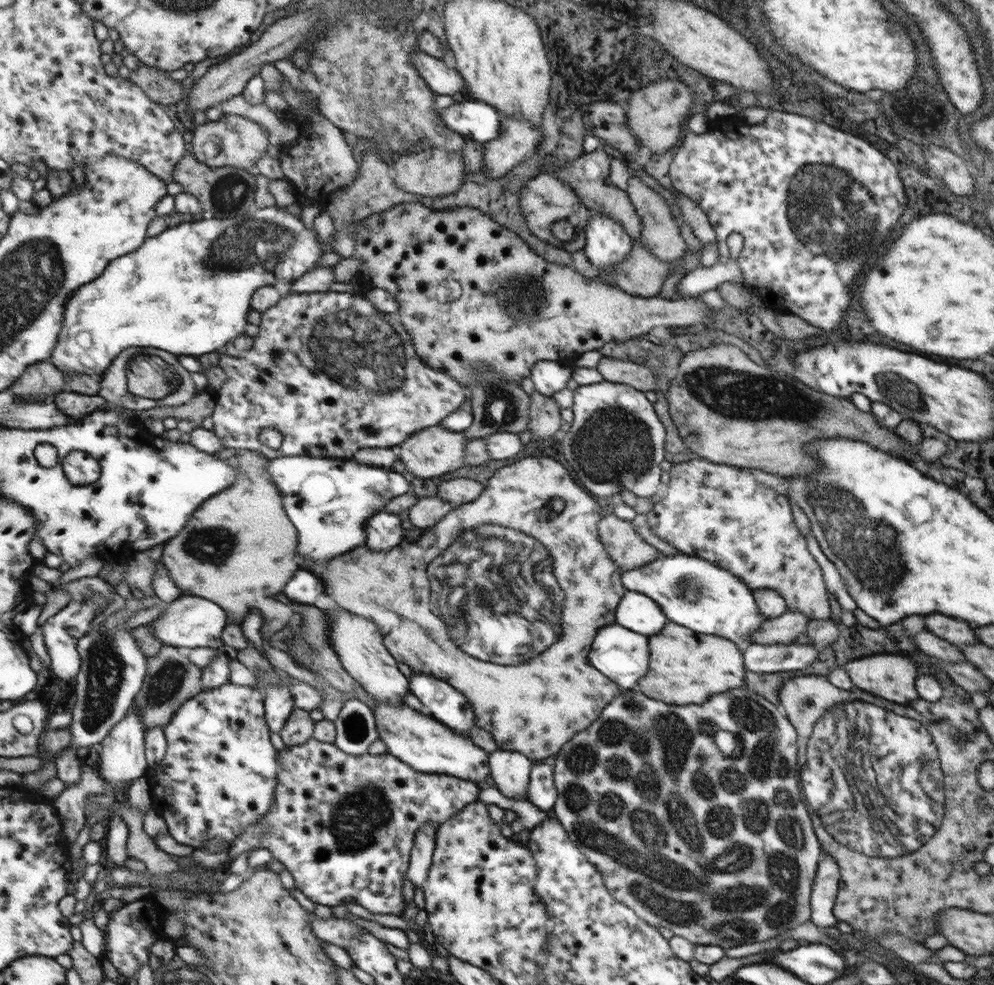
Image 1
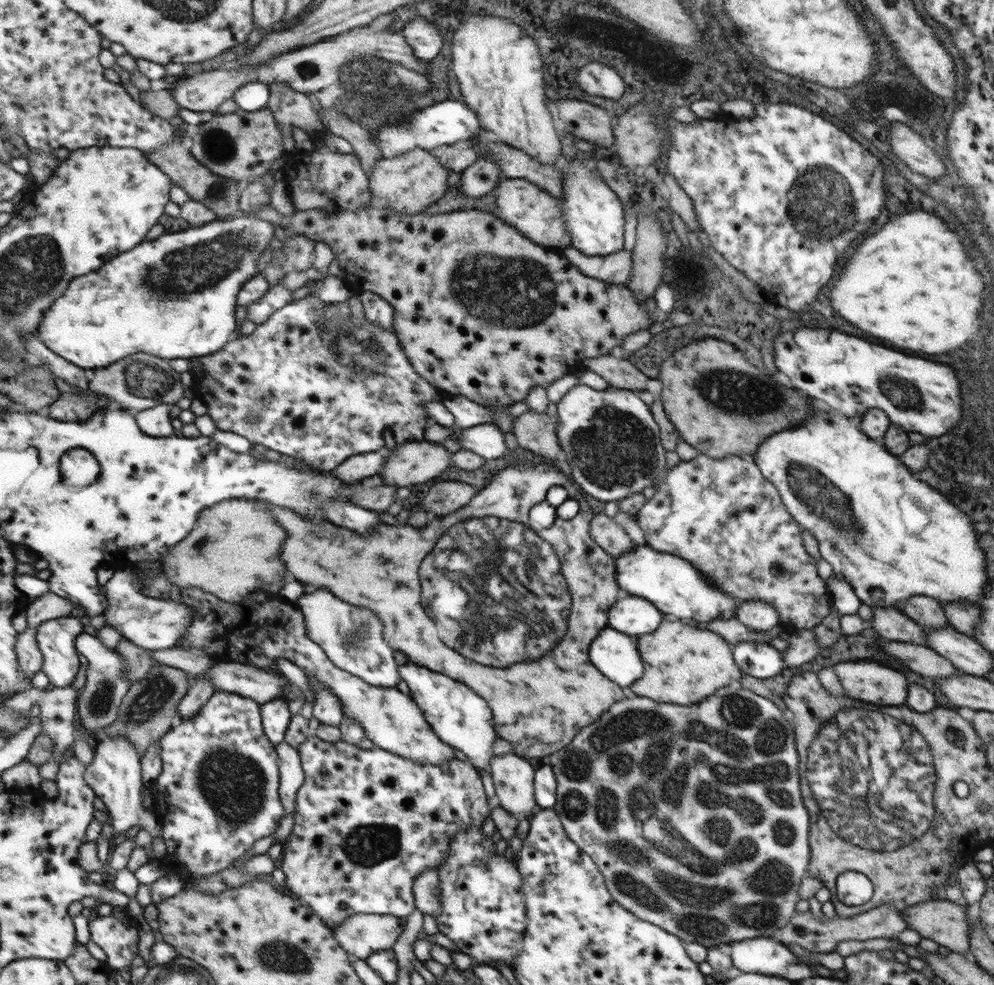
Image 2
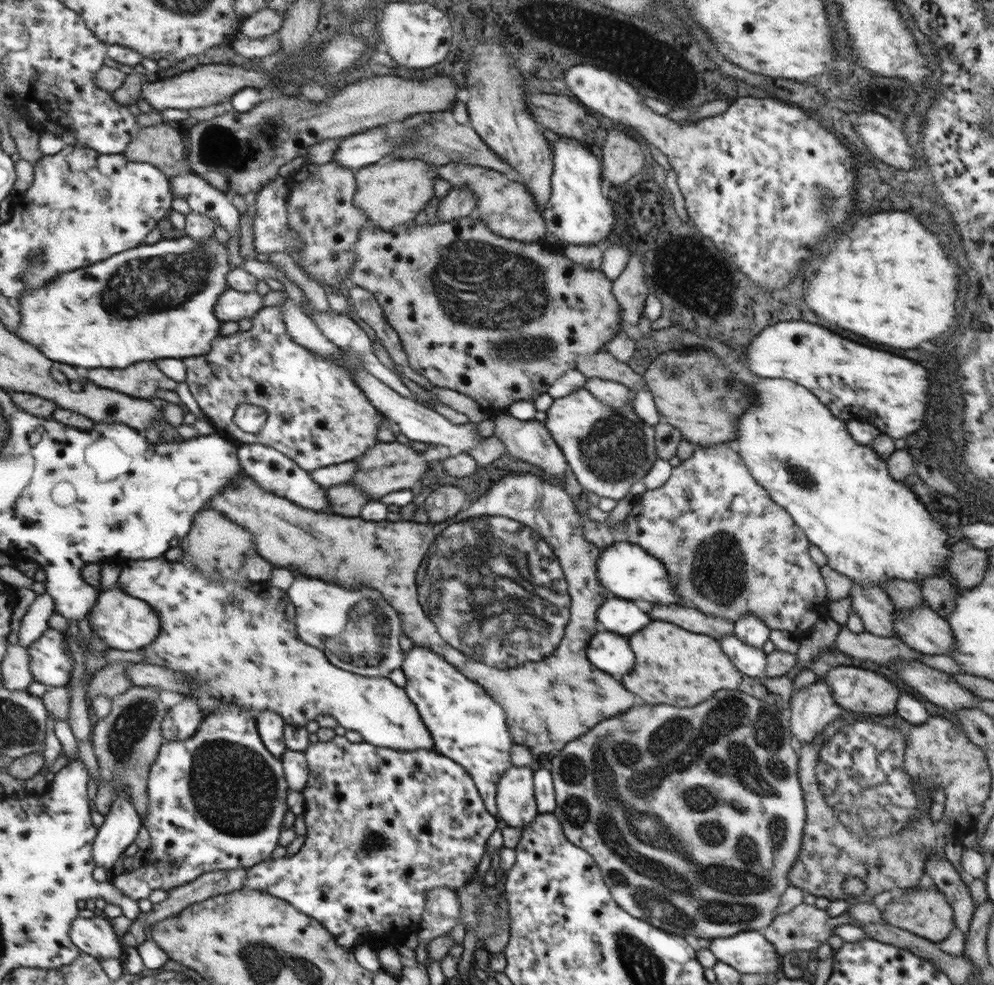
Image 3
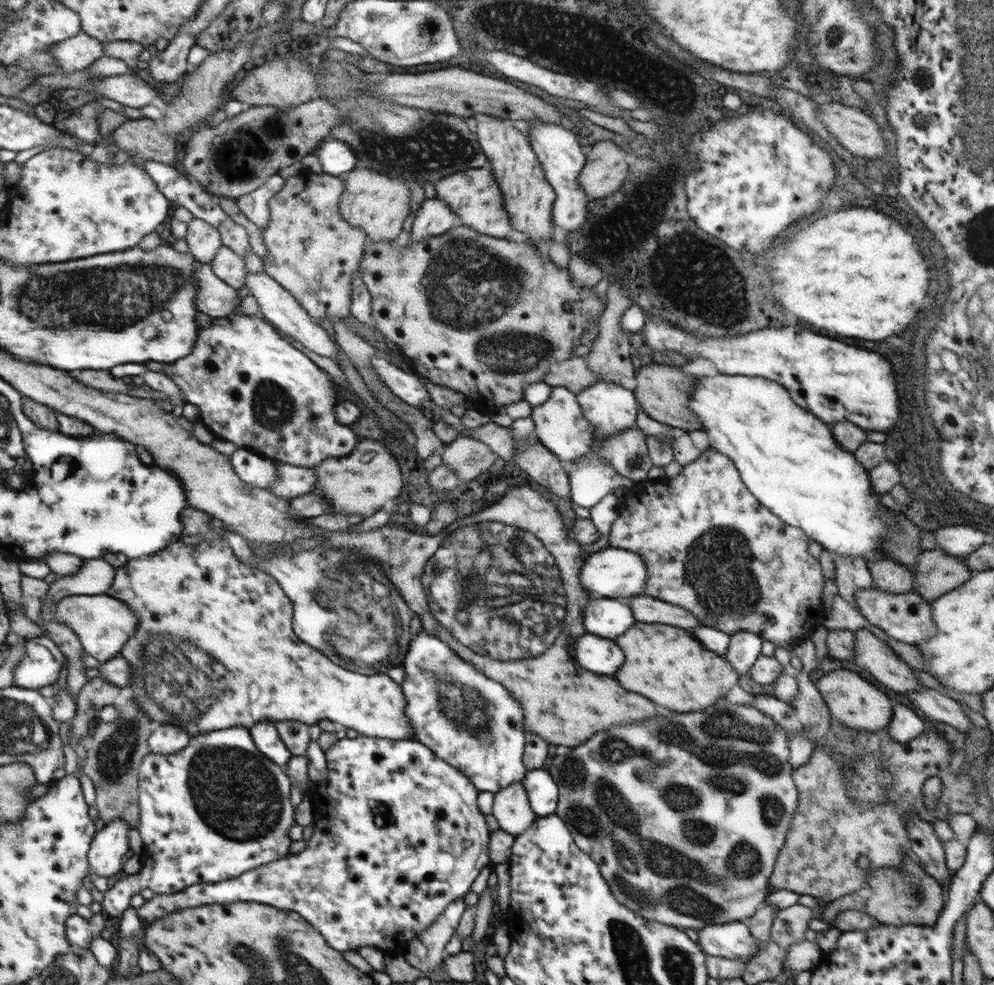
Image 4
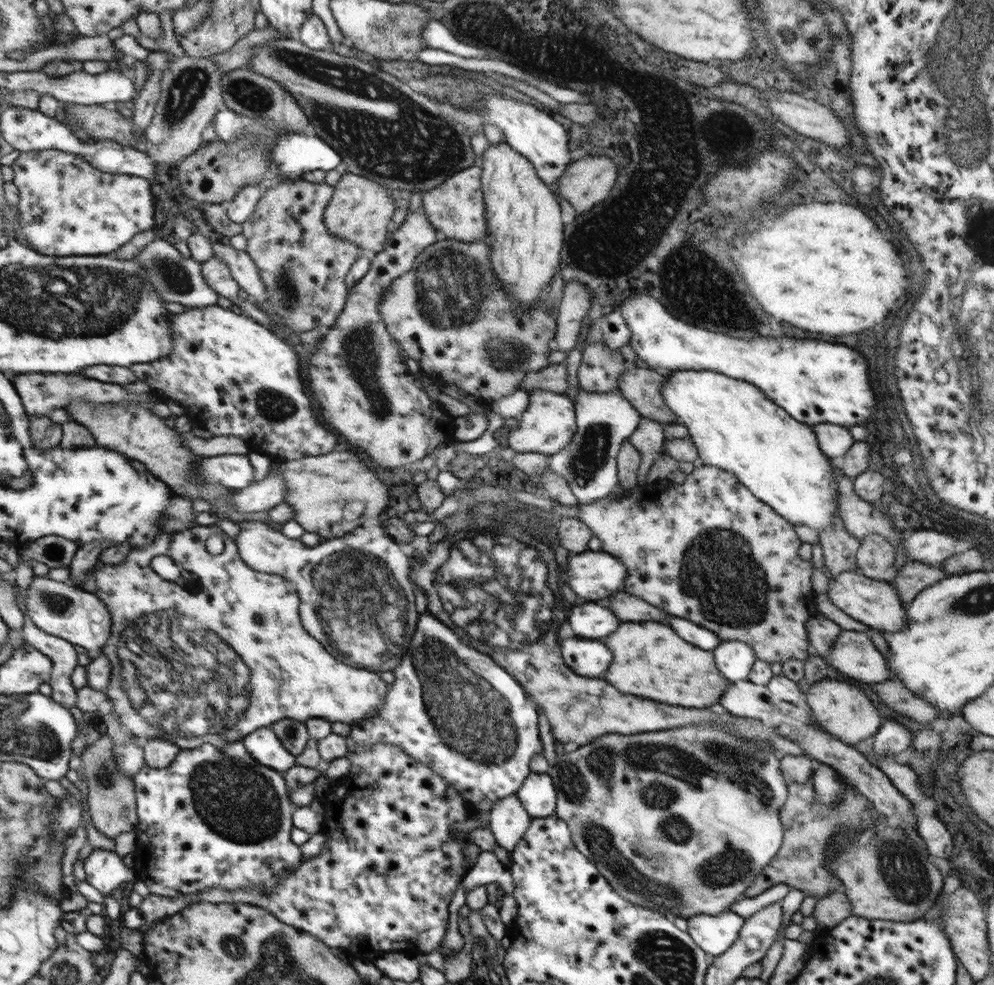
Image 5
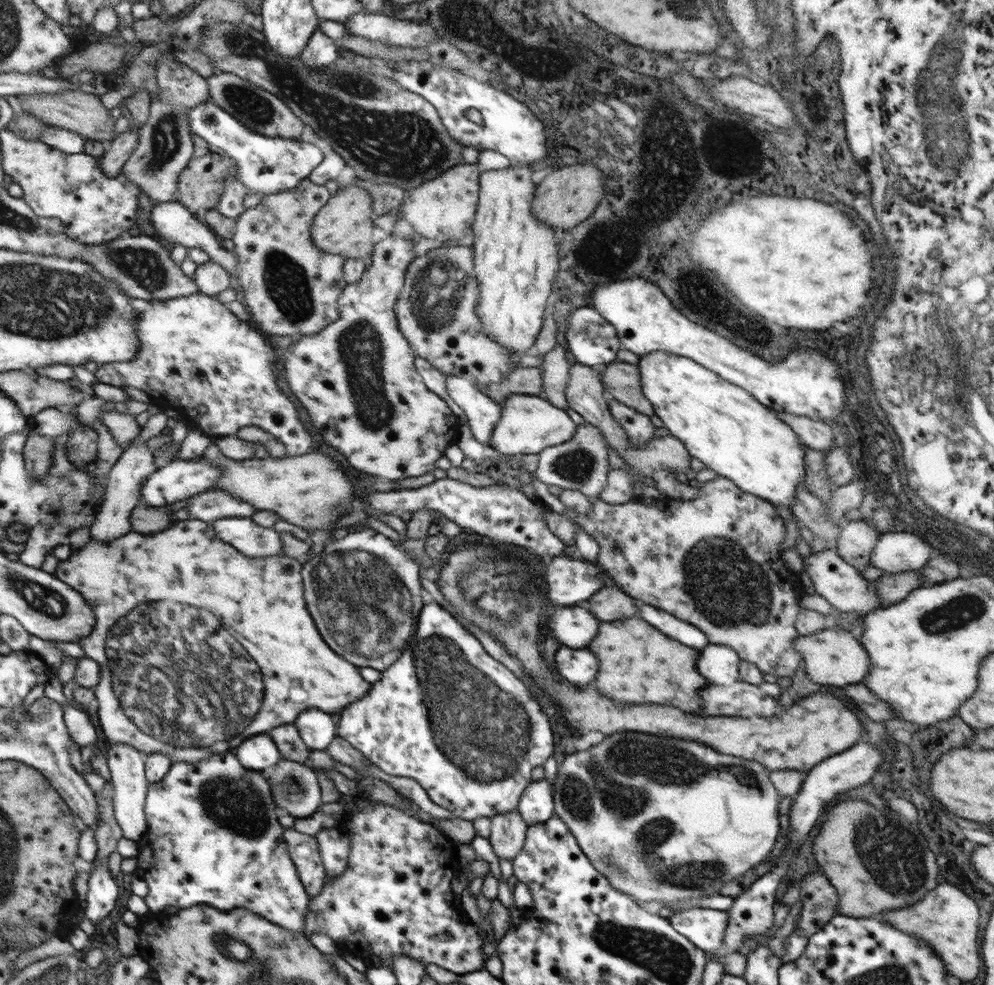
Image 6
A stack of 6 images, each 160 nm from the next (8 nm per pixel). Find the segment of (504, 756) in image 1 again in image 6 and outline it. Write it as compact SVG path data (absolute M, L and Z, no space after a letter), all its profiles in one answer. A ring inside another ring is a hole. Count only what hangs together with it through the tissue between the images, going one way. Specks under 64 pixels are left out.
M517 810L501 813L490 818L490 833L487 840L498 859L511 862L522 850L528 830L526 821Z

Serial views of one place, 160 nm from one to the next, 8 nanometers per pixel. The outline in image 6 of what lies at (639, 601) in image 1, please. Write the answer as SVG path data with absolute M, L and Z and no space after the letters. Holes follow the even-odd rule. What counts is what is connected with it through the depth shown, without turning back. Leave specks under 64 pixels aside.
M569 606L551 614L548 620L548 636L553 634L559 646L567 648L586 647L598 634L600 620L585 607Z

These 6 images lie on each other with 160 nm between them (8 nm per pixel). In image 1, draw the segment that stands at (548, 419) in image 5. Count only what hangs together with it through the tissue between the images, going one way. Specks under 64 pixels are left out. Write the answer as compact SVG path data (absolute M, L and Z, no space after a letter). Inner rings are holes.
M599 381L578 385L572 392L573 420L561 440L563 457L573 468L575 480L595 496L609 498L622 490L653 498L659 484L659 462L665 456L665 430L653 412L651 402L631 385Z

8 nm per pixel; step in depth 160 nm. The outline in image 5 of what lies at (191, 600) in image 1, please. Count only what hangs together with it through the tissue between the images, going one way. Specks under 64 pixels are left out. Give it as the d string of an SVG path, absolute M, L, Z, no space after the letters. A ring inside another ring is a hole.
M35 575L26 592L22 592L18 584L14 589L25 616L31 617L40 629L68 640L71 644L82 646L91 656L103 654L104 647L112 635L114 616L102 597L79 586L69 586L66 582L49 579L47 575Z

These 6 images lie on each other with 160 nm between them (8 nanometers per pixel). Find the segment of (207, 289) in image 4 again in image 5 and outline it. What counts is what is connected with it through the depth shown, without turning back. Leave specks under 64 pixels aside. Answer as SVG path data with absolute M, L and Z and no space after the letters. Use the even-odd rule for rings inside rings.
M155 239L146 246L136 258L146 270L146 275L155 285L161 298L167 302L178 302L186 308L213 306L219 302L219 293L205 282L203 266L193 257L186 257L174 244L165 240Z

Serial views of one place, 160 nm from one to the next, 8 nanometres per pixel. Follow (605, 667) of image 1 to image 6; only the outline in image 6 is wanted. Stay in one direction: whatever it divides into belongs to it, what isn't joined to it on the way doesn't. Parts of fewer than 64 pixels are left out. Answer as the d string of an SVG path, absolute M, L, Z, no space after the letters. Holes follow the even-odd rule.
M559 646L555 652L555 664L559 664L560 674L565 680L571 680L575 688L589 684L597 672L597 660L586 647L574 649Z

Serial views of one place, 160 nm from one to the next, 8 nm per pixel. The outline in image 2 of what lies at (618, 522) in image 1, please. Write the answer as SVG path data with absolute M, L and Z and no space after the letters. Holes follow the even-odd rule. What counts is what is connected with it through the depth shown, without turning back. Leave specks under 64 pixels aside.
M602 512L597 513L591 520L590 533L603 552L614 560L634 548L634 544L627 537L625 530L617 525L612 517L608 517Z

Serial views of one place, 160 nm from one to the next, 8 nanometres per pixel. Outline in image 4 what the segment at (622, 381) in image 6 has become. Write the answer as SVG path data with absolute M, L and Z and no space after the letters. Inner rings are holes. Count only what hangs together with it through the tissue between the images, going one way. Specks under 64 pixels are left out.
M651 363L636 370L634 379L636 385L632 393L635 395L639 412L671 428L679 428L685 432L702 430L697 416L687 408L696 382L695 376L683 373L676 366Z

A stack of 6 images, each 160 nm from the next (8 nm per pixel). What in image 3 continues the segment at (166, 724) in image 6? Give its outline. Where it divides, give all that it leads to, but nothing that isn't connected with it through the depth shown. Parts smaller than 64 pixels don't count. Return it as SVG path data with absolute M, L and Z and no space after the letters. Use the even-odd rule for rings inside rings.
M160 557L152 560L129 562L128 565L123 568L118 584L131 596L146 600L162 616L162 634L160 634L158 640L151 646L142 649L146 656L145 663L164 666L191 676L193 680L195 680L195 682L193 682L194 688L189 694L185 694L185 697L195 698L195 700L197 700L199 708L201 708L202 713L205 714L204 718L215 709L219 709L221 706L227 706L227 704L239 704L239 706L243 706L243 708L249 709L255 718L259 716L259 713L266 710L278 712L286 720L286 724L304 725L307 724L307 722L311 722L311 720L316 721L320 714L325 713L331 714L331 716L334 716L339 721L341 726L349 730L357 731L363 740L377 747L407 751L418 750L418 748L422 748L423 750L434 750L434 742L432 741L430 733L426 725L422 723L422 719L418 715L418 711L415 709L413 702L410 701L410 697L406 695L405 688L397 687L387 677L368 677L349 672L347 669L339 668L329 660L326 652L323 652L323 649L307 644L299 636L296 623L296 606L291 602L291 597L288 595L287 591L271 586L268 581L253 582L249 581L245 576L238 576L237 580L218 582L218 580L213 580L198 570L189 568L189 565L185 565L181 561L169 562L165 560L164 557Z

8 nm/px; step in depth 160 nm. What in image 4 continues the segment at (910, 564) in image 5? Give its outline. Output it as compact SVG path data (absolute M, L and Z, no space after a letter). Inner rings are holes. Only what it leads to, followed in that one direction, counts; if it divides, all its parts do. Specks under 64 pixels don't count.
M930 549L918 554L912 577L914 586L912 592L920 594L927 602L935 600L938 596L946 594L954 588L969 580L973 574L967 570L968 566L963 557L948 555L943 549Z

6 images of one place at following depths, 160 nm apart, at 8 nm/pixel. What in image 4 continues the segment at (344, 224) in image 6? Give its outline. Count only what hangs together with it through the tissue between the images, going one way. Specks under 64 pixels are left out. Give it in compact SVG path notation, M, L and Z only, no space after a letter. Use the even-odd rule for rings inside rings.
M359 166L345 174L345 180L346 192L340 202L343 218L349 224L362 228L368 234L369 241L392 241L399 234L403 221L409 214L407 182L387 173Z

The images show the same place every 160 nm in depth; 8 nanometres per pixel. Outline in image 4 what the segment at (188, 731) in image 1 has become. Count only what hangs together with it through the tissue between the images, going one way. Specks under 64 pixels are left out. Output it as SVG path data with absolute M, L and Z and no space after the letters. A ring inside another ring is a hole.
M243 725L204 732L192 737L190 743L176 753L155 754L149 753L140 768L140 823L138 829L144 840L144 853L140 855L142 869L133 875L126 875L117 881L111 889L104 893L102 908L111 917L126 919L128 911L131 909L131 898L135 894L141 894L141 889L150 889L159 894L175 894L185 891L193 885L215 884L221 881L231 880L245 874L254 868L262 867L264 864L274 862L274 860L284 859L289 855L289 846L293 842L290 837L290 828L295 824L295 806L291 804L291 783L292 780L286 768L275 764L266 754L263 754L255 744L251 728Z

